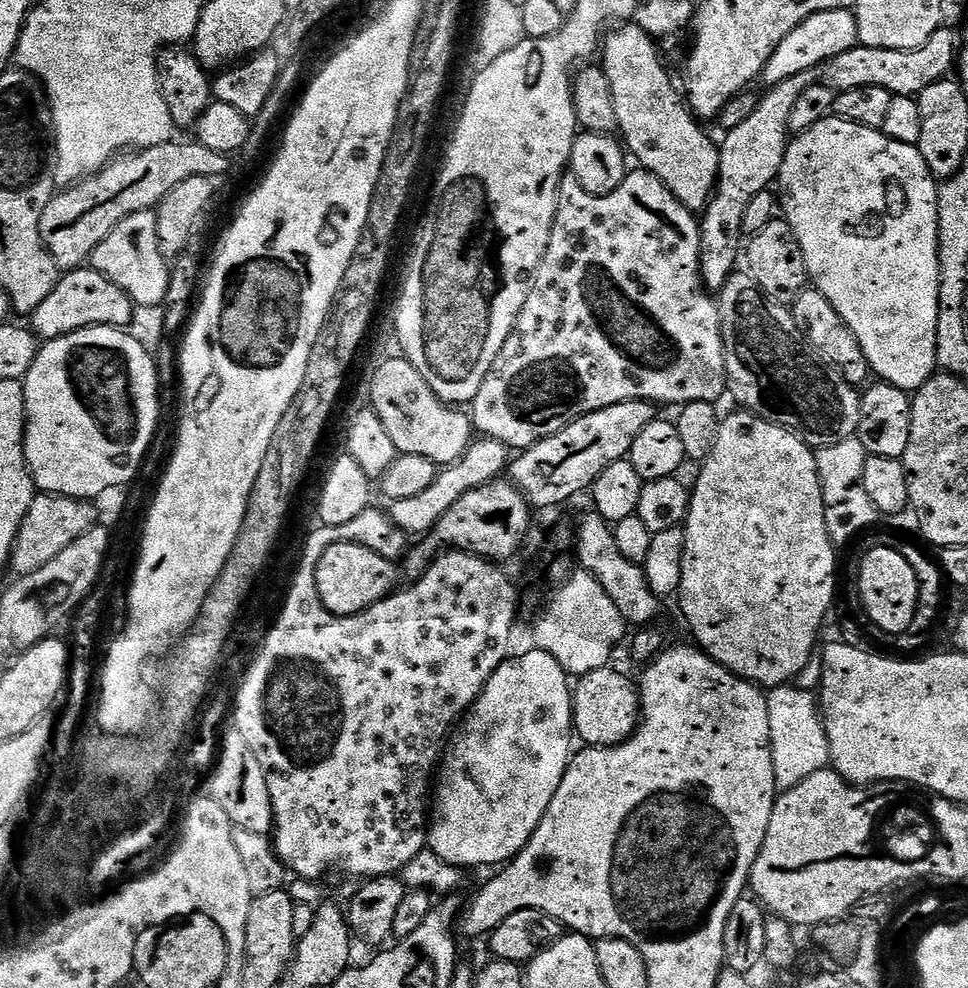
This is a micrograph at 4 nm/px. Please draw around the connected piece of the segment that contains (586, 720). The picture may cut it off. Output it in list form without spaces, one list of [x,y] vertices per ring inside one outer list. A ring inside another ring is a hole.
[[[605,666],[588,672],[575,681],[572,693],[572,727],[575,735],[593,748],[614,748],[636,732],[640,722],[639,687],[628,676],[615,672],[612,666]]]

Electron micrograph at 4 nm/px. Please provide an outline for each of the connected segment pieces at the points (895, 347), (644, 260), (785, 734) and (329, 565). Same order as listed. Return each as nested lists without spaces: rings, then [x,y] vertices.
[[[829,118],[810,126],[799,133],[784,151],[784,164],[780,167],[778,184],[784,187],[782,196],[782,212],[788,225],[798,238],[798,246],[802,246],[802,258],[806,258],[808,275],[817,292],[824,295],[838,310],[842,322],[850,326],[854,338],[862,346],[862,354],[866,354],[869,369],[876,372],[881,381],[901,388],[903,392],[915,393],[937,371],[936,331],[938,330],[938,314],[942,307],[942,253],[940,251],[940,202],[938,199],[938,180],[932,177],[929,161],[922,158],[919,147],[914,144],[903,144],[891,140],[883,131],[866,126],[858,126],[854,122],[846,122]]]
[[[629,171],[620,188],[605,196],[590,194],[571,174],[565,175],[561,180],[560,194],[556,202],[556,221],[552,223],[550,242],[536,268],[536,275],[532,278],[516,328],[502,346],[498,358],[494,358],[490,374],[486,374],[475,400],[470,404],[475,431],[487,439],[502,442],[512,450],[523,450],[531,448],[547,436],[554,435],[579,416],[602,410],[606,406],[614,406],[618,402],[647,400],[657,406],[683,406],[695,400],[716,402],[720,395],[725,395],[728,375],[724,365],[720,306],[713,297],[712,300],[708,297],[711,295],[706,291],[704,281],[700,279],[700,225],[697,217],[684,208],[678,198],[674,198],[672,191],[653,172],[635,171]]]
[[[787,684],[771,689],[767,697],[775,784],[777,791],[788,791],[810,774],[821,772],[829,765],[828,736],[824,732],[818,700],[813,691]]]
[[[333,544],[322,554],[322,562],[316,567],[316,589],[320,601],[335,616],[350,616],[363,612],[365,608],[374,606],[384,600],[393,591],[392,583],[396,580],[396,568],[391,559],[380,556],[368,548]]]

